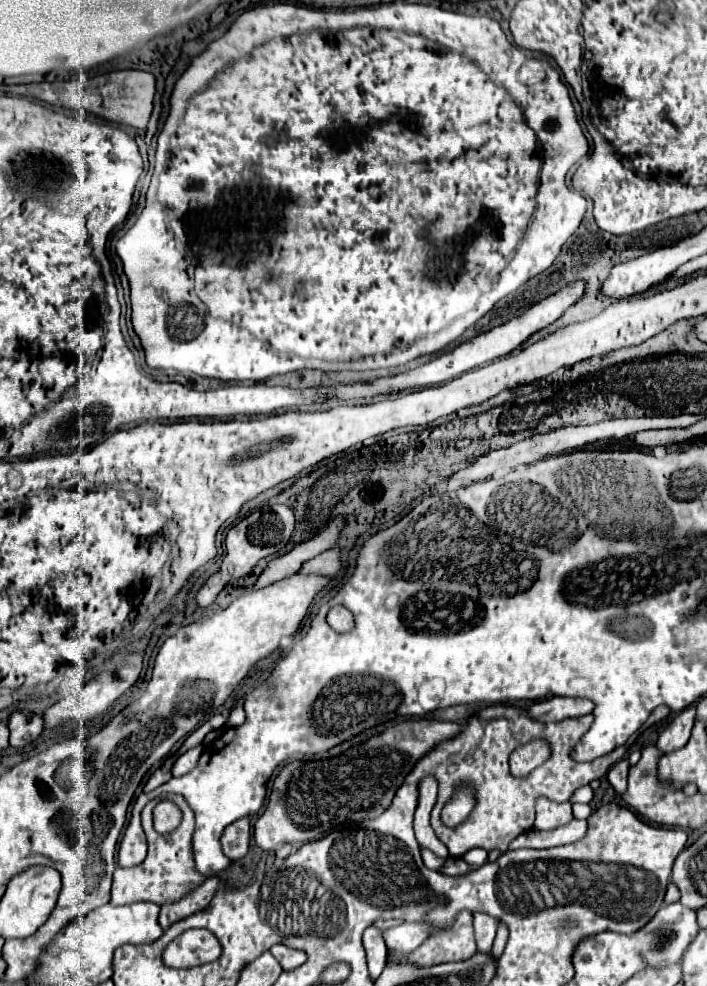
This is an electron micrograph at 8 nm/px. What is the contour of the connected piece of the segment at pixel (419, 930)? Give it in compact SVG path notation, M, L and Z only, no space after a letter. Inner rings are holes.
M407 922L407 924L401 924L401 926L395 926L395 928L387 930L383 934L383 938L385 938L385 944L387 944L391 954L395 954L395 952L405 954L405 952L415 950L421 942L425 942L427 934L429 934L427 924Z

